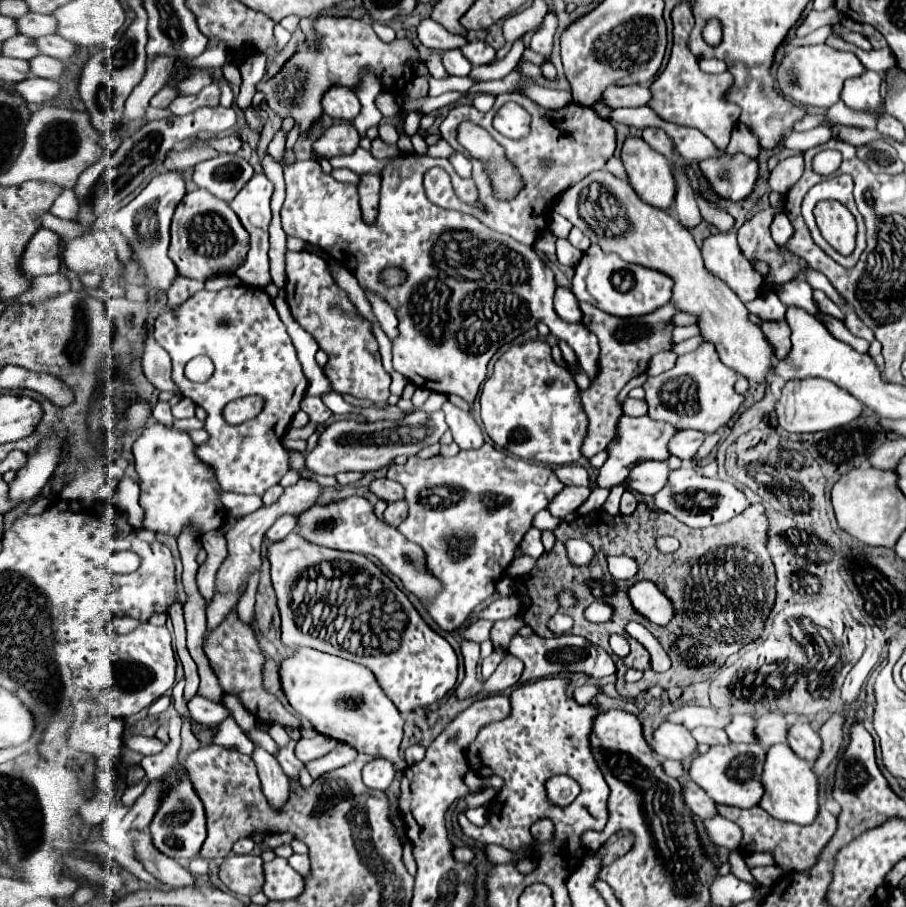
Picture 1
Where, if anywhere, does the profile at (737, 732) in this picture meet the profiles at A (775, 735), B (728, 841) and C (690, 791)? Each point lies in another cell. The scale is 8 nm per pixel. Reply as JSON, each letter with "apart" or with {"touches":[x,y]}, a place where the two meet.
{"A":{"touches":[756,735]},"B":"apart","C":"apart"}

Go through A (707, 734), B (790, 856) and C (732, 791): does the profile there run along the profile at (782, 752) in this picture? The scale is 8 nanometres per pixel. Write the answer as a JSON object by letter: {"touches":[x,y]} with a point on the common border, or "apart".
{"A":"apart","B":{"touches":[787,820]},"C":{"touches":[761,777]}}

